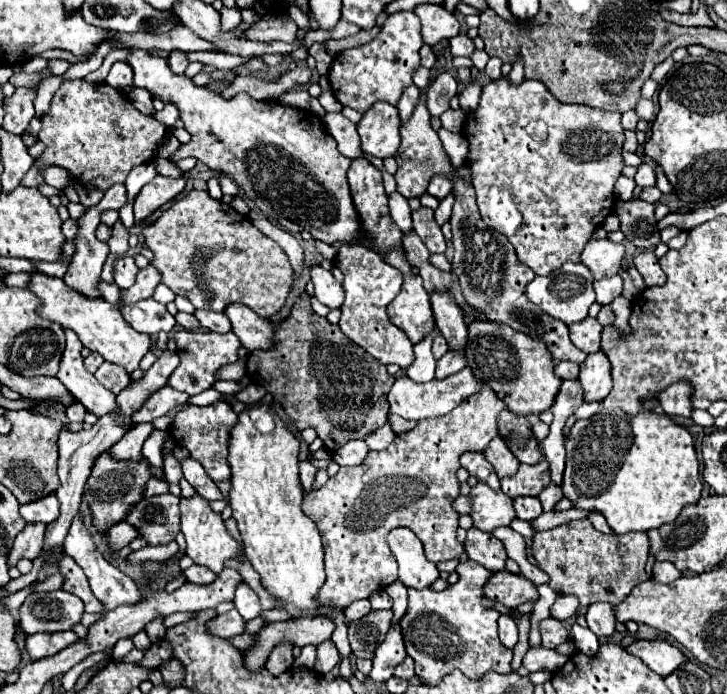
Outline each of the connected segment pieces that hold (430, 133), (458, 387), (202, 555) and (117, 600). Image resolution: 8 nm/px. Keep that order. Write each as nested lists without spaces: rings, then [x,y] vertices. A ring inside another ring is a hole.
[[[422,91],[422,97],[416,105],[412,119],[404,127],[400,127],[400,135],[402,135],[402,141],[400,141],[400,147],[394,155],[394,159],[398,163],[398,171],[394,175],[396,183],[398,183],[398,193],[404,195],[406,199],[419,198],[427,191],[428,181],[434,175],[450,173],[450,169],[452,169],[452,163],[442,149],[438,133],[430,127],[430,115],[428,115],[428,109],[424,107],[424,91]]]
[[[464,367],[460,373],[456,373],[456,375],[452,375],[452,377],[446,377],[446,379],[442,379],[442,381],[432,379],[432,381],[428,381],[428,383],[414,383],[412,379],[403,376],[395,380],[390,389],[390,393],[388,393],[390,413],[400,415],[400,417],[404,417],[404,419],[412,419],[412,421],[430,419],[430,417],[440,417],[440,415],[450,413],[456,405],[460,405],[462,399],[466,399],[466,397],[470,397],[472,393],[480,391],[482,385],[484,385],[484,383],[478,381],[468,367]]]
[[[194,495],[190,499],[182,497],[180,499],[180,511],[182,511],[180,531],[186,537],[186,555],[196,565],[204,565],[204,567],[212,569],[216,575],[220,575],[220,571],[224,569],[224,563],[228,559],[236,559],[240,555],[240,549],[242,549],[240,543],[228,535],[222,517],[208,507],[208,501],[204,497],[200,497],[200,495]]]
[[[80,515],[74,517],[72,527],[70,527],[70,531],[68,531],[66,539],[64,539],[64,551],[84,569],[84,573],[86,573],[86,577],[88,577],[88,581],[90,581],[90,587],[92,587],[92,591],[94,591],[94,595],[106,605],[108,611],[114,609],[114,607],[118,607],[118,605],[136,605],[136,603],[142,601],[142,593],[138,591],[136,583],[134,583],[128,575],[124,575],[120,569],[116,569],[114,565],[110,565],[110,563],[96,551],[94,541],[92,541],[90,533],[84,529]]]

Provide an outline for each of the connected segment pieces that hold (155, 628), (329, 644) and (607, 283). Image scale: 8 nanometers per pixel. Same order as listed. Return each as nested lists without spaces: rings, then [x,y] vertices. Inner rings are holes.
[[[156,617],[156,621],[148,621],[148,625],[144,627],[146,635],[150,637],[152,643],[158,643],[164,639],[164,633],[166,633],[166,627],[164,627],[164,617]]]
[[[330,639],[330,641],[322,641],[320,645],[318,645],[318,657],[316,657],[316,671],[318,673],[322,673],[322,675],[326,675],[326,673],[330,673],[336,665],[340,663],[340,653],[338,653],[338,649],[336,649],[336,645],[334,645],[334,641]]]
[[[618,273],[612,275],[612,277],[606,277],[602,281],[594,281],[596,301],[600,305],[608,305],[614,297],[622,295],[622,287],[624,287],[624,281],[622,281],[622,277]]]

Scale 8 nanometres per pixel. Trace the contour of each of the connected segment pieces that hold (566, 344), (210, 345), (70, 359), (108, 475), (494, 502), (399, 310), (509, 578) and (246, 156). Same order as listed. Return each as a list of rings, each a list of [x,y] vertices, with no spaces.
[[[456,175],[452,191],[456,195],[454,213],[452,213],[452,235],[454,235],[452,237],[452,245],[454,245],[452,273],[460,281],[466,303],[484,311],[490,321],[510,325],[512,329],[522,331],[532,339],[544,341],[554,363],[572,361],[576,365],[582,365],[588,355],[572,345],[568,337],[568,327],[562,321],[548,317],[546,313],[542,313],[538,305],[532,305],[526,299],[526,293],[524,293],[526,283],[530,283],[536,275],[532,273],[532,269],[528,269],[528,265],[518,261],[510,241],[502,233],[496,233],[496,229],[488,229],[488,225],[484,225],[476,205],[474,189],[462,183]]]
[[[176,331],[174,333],[174,341],[178,345],[176,353],[180,357],[180,365],[174,369],[172,377],[168,379],[168,385],[174,387],[176,391],[184,391],[188,395],[198,395],[206,389],[210,389],[210,385],[216,381],[214,373],[218,367],[226,365],[226,363],[234,363],[238,361],[238,349],[240,339],[234,333],[214,333],[214,331]]]
[[[68,329],[66,331],[66,349],[60,359],[60,369],[56,379],[60,379],[68,391],[96,417],[102,417],[116,409],[116,395],[102,387],[92,373],[88,373],[82,365],[82,343],[78,335]]]
[[[104,451],[96,459],[96,463],[92,467],[92,473],[90,473],[90,477],[84,485],[82,501],[88,505],[90,517],[92,517],[92,527],[98,533],[108,531],[112,525],[116,525],[120,519],[124,519],[128,509],[142,499],[144,485],[152,477],[150,471],[152,471],[152,465],[146,457],[142,457],[140,461],[132,461],[132,459],[130,461],[120,461],[120,459],[114,459],[110,455],[110,451]]]
[[[478,483],[470,489],[470,517],[474,521],[474,527],[478,527],[484,533],[492,533],[494,529],[502,525],[510,525],[510,521],[516,517],[514,513],[514,501],[500,493],[494,493],[488,485]]]
[[[406,261],[402,269],[404,285],[396,299],[388,305],[388,317],[396,327],[400,327],[408,335],[412,343],[418,343],[434,327],[430,295],[422,287],[422,279],[410,273],[410,265]]]
[[[496,571],[484,585],[484,595],[488,599],[500,601],[506,607],[518,607],[524,601],[538,599],[536,585],[522,575],[508,571]]]
[[[132,49],[132,55],[126,61],[134,69],[134,85],[148,89],[152,95],[158,95],[164,103],[176,103],[180,109],[180,119],[184,121],[184,129],[192,135],[190,143],[182,143],[178,151],[170,155],[170,161],[196,157],[210,169],[232,177],[244,191],[244,195],[260,209],[260,213],[266,213],[268,219],[276,221],[290,233],[308,231],[314,239],[322,243],[352,241],[360,235],[358,215],[352,205],[346,181],[346,171],[352,161],[338,151],[336,141],[328,135],[324,127],[324,121],[320,121],[312,111],[292,109],[276,105],[272,101],[258,103],[246,93],[240,93],[234,99],[226,101],[220,95],[208,91],[206,87],[196,87],[186,75],[174,75],[168,69],[168,61],[164,57],[142,49]]]

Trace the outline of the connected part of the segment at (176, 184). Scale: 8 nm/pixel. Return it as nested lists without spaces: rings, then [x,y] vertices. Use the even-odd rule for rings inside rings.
[[[156,175],[150,183],[146,183],[134,199],[134,217],[136,223],[142,223],[148,215],[160,209],[164,203],[172,201],[184,189],[184,177],[170,179]]]

